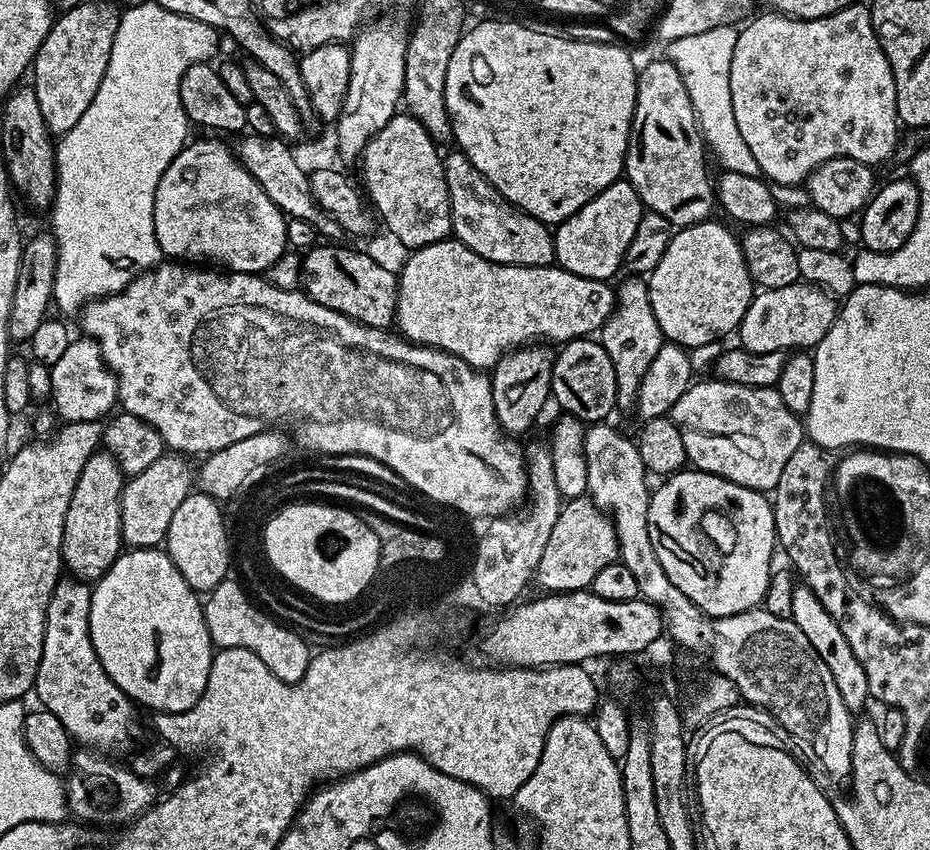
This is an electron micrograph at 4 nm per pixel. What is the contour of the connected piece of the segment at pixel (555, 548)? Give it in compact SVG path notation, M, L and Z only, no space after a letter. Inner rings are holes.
M581 494L577 500L569 504L567 501L561 507L558 522L554 522L550 530L546 550L542 550L542 558L538 558L534 580L548 594L583 592L591 589L594 577L606 566L617 563L619 555L620 547L612 517L601 512L587 495Z

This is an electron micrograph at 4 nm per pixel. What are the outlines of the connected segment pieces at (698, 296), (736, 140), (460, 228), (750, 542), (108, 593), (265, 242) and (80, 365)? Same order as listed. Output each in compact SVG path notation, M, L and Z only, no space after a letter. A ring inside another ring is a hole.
M709 218L701 224L673 231L670 246L666 246L666 254L662 254L662 262L658 262L658 266L654 266L654 270L646 276L650 307L654 310L654 318L658 318L665 341L678 344L685 350L704 348L731 332L733 335L739 329L754 295L754 283L740 240L737 233L732 233L727 228L729 225L724 224L719 224L716 218Z
M733 25L714 26L714 30L705 30L702 34L690 34L690 38L682 41L682 48L692 59L691 72L686 66L680 68L682 82L686 82L686 94L690 94L690 102L694 106L696 121L700 127L700 135L704 138L707 151L716 155L719 166L725 172L760 176L758 161L750 154L750 146L738 130L738 122L734 122L734 102L730 102L730 58L734 58L734 42L736 32Z
M452 150L444 156L446 186L452 203L452 230L474 254L506 266L547 268L555 261L553 229L538 218L519 211L472 165L464 153Z
M681 470L675 472L673 476L667 477L663 482L655 485L648 501L648 525L650 526L650 542L654 542L654 554L658 554L658 562L662 562L662 570L666 570L666 578L694 602L694 606L700 609L707 616L730 616L732 614L742 614L750 611L751 608L761 607L765 603L764 595L768 592L768 587L772 584L772 555L778 552L778 537L774 526L774 510L772 500L763 492L756 492L746 486L738 486L721 476L715 476L709 472L699 470Z
M163 547L128 548L106 570L100 580L91 585L90 638L102 662L102 670L129 700L157 712L185 712L202 698L206 690L206 678L210 678L210 666L214 645L206 630L206 618L201 597L182 578L178 566L168 557Z
M193 139L185 144L184 149L174 158L174 162L170 162L170 166L166 166L166 174L162 174L162 182L158 182L158 190L154 190L154 234L158 238L160 251L165 257L176 262L199 262L204 266L219 266L221 269L233 272L267 273L268 268L274 266L274 262L278 262L280 255L288 248L288 239L286 238L288 220L280 208L274 206L274 202L270 202L270 198L266 198L266 190L262 190L260 183L240 165L240 160L236 157L235 151L229 145L227 148L220 141L223 139L212 139L216 140Z
M73 339L72 344L66 346L62 358L58 358L58 362L54 362L50 367L52 369L50 404L56 407L55 415L57 417L60 415L61 421L78 423L104 420L113 411L111 408L117 407L116 375L108 369L108 364L100 353L100 345L95 340Z

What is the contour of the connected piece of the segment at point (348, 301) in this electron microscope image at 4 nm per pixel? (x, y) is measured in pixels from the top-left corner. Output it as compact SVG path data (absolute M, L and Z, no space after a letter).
M324 242L313 246L302 256L302 288L314 302L338 310L351 320L371 328L385 330L393 327L398 302L398 276L384 264L379 264L364 252L352 248L336 248L335 243Z

